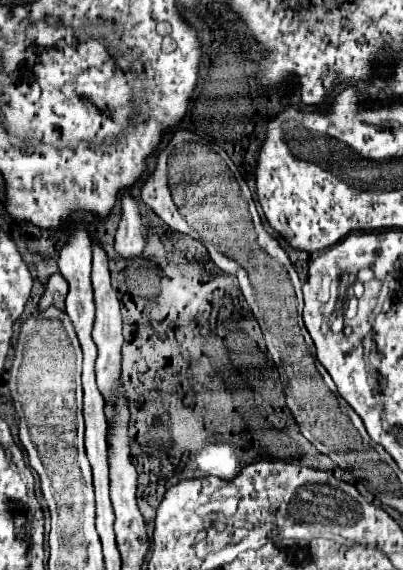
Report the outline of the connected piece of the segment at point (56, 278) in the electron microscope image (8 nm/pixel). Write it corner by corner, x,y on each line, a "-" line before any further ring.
55,273
47,287
45,287
45,293
39,301
39,311
45,311
47,307
57,307
57,309
63,309
65,305
65,295
67,295
67,281
63,279
63,275

